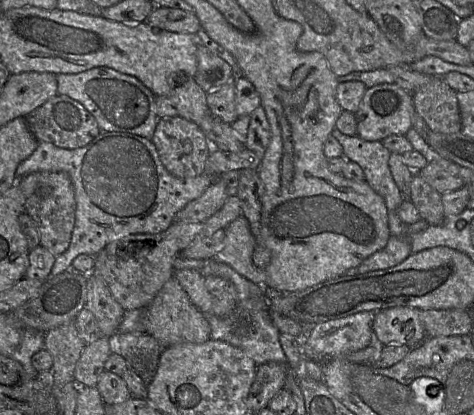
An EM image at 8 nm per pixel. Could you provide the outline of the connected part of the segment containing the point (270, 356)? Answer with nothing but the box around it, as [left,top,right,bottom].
[200,258,287,365]

